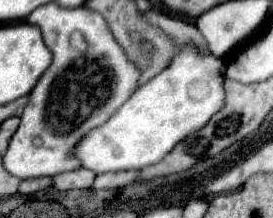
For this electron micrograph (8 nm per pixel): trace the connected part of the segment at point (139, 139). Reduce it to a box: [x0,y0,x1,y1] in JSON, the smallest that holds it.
[75,44,225,174]

